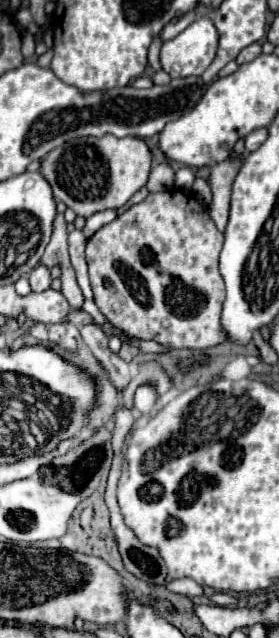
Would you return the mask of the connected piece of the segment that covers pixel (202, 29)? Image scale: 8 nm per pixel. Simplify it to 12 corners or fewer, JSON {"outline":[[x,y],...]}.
{"outline":[[196,19],[160,51],[170,77],[200,77],[220,33]]}

